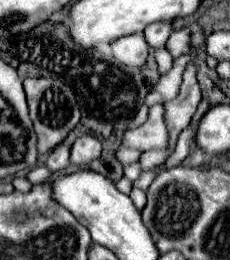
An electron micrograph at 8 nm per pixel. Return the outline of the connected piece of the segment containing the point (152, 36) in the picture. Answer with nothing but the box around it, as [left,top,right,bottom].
[144,23,172,49]

